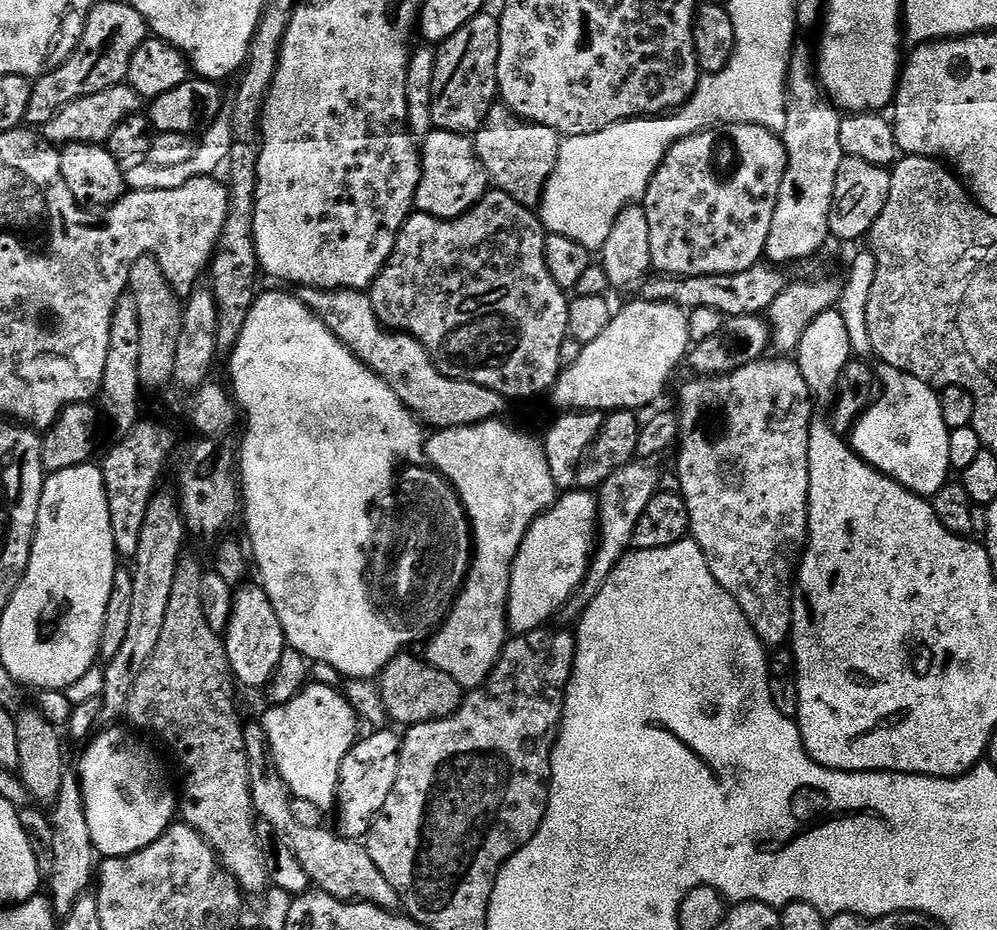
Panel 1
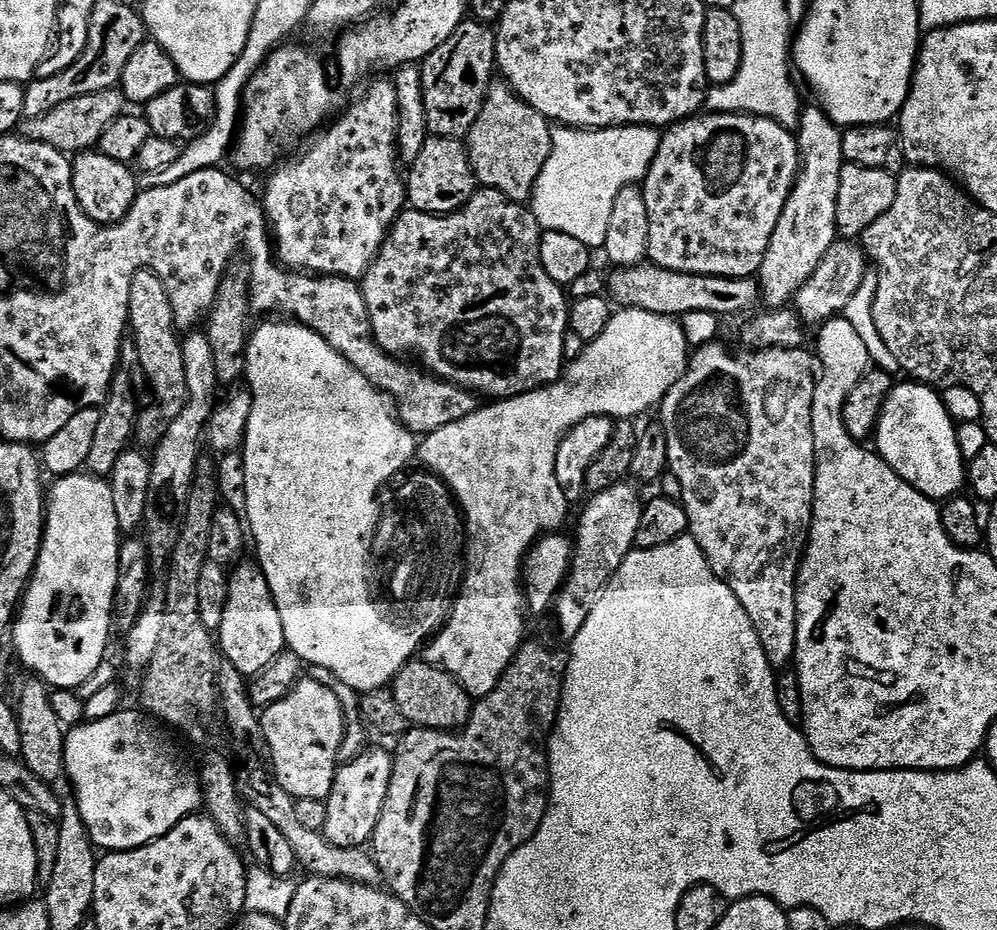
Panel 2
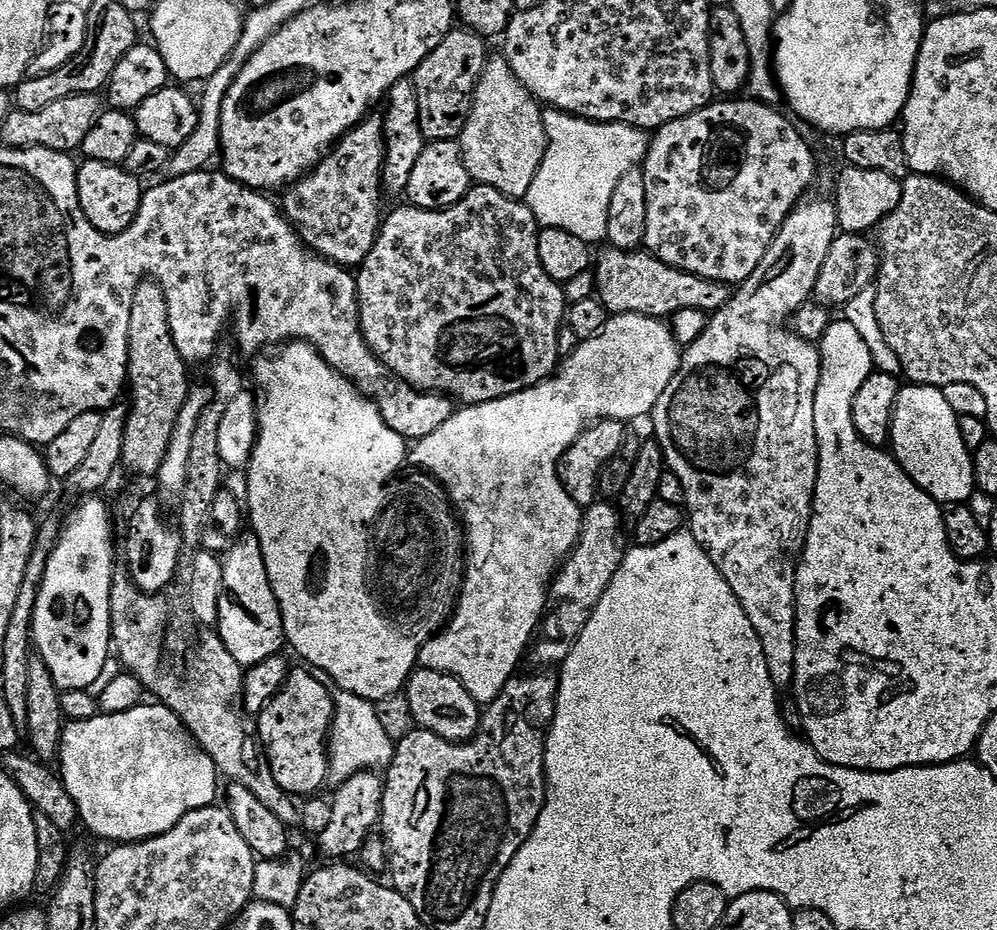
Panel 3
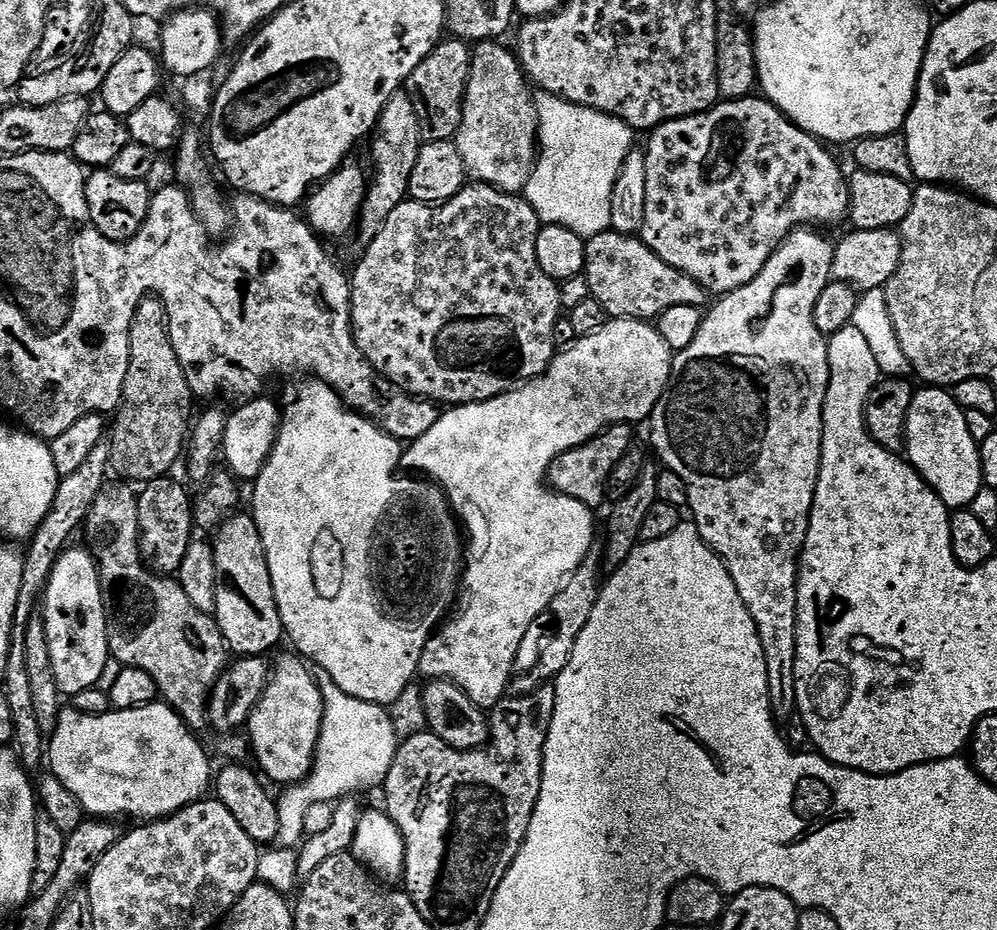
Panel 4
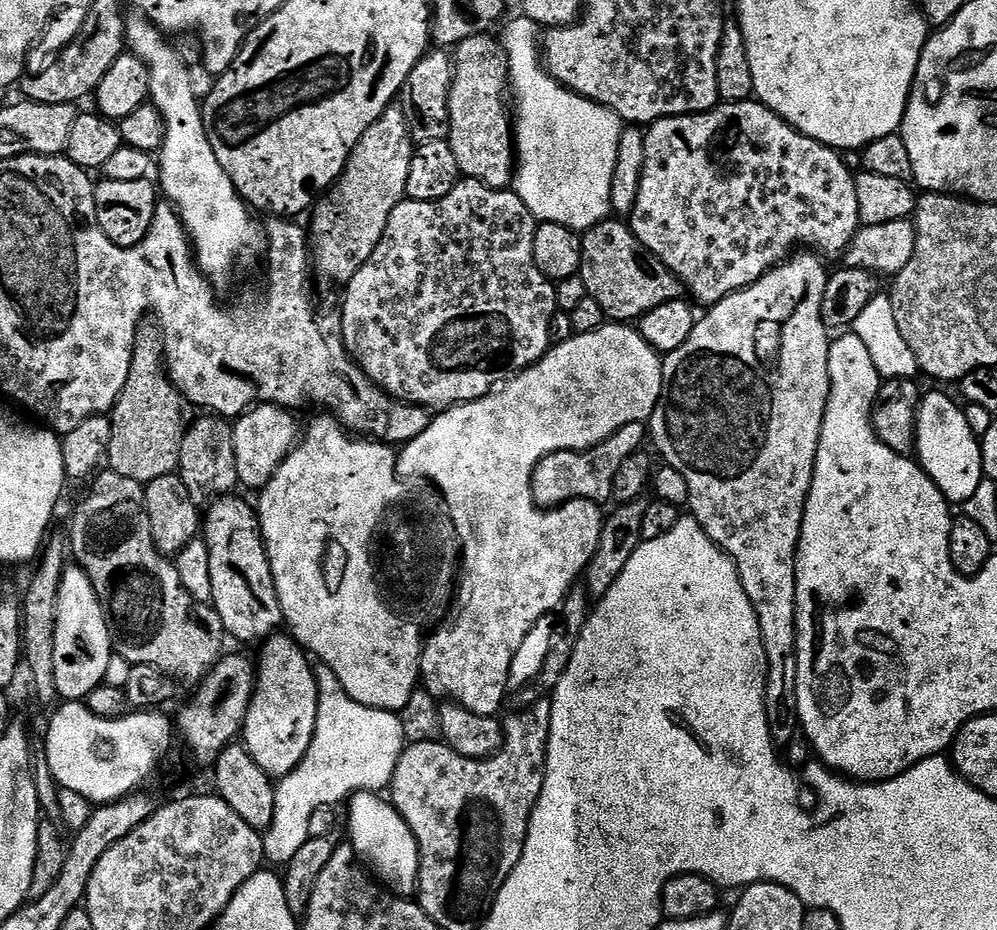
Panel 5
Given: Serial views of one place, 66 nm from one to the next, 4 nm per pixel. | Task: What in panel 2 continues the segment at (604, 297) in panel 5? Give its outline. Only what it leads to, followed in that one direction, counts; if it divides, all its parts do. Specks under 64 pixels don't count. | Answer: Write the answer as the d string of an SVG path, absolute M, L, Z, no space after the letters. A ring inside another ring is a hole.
M651 262L635 264L629 268L616 268L613 276L606 280L606 292L613 305L621 309L646 310L650 314L662 314L679 318L690 314L690 310L706 310L721 318L736 316L739 312L751 313L756 300L761 299L759 283L753 277L726 278L706 274L686 274L666 270Z

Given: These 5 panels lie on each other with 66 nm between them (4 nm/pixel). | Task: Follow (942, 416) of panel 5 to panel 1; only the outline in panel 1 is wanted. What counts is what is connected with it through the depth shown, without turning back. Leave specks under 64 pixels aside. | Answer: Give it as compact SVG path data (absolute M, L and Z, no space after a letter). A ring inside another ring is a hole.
M881 367L878 379L882 385L880 394L868 411L860 417L850 433L850 443L862 459L872 468L877 468L891 480L897 480L903 488L915 492L917 496L931 498L949 483L948 472L953 471L950 462L950 429L942 418L942 406L937 389L931 384L919 381L910 373L897 368Z

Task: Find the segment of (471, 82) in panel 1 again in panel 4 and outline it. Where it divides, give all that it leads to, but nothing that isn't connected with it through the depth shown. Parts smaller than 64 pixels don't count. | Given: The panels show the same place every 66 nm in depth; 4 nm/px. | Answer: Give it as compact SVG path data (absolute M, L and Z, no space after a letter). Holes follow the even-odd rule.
M455 38L441 39L431 54L410 74L406 91L418 114L420 135L425 141L452 140L462 122L464 91L472 65L472 48Z

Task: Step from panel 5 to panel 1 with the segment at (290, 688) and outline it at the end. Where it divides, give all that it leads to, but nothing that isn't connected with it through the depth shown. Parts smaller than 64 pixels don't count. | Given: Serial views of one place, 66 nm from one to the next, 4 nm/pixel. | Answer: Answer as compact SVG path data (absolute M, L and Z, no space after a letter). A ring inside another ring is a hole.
M312 682L290 702L269 707L262 717L264 733L272 760L276 763L282 782L295 798L314 802L325 814L336 807L336 787L340 777L342 758L358 739L356 711L343 691L331 688L328 682Z

